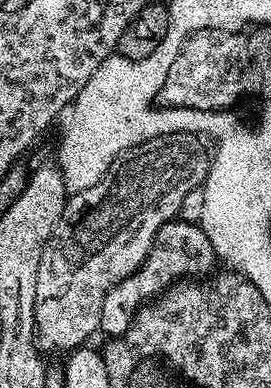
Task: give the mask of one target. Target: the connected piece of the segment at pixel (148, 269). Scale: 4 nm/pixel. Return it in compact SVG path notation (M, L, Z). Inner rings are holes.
M175 220L164 223L158 235L154 237L154 243L142 268L131 278L120 280L120 284L116 284L108 292L108 296L104 296L104 308L100 312L100 330L103 335L123 334L134 322L134 314L138 307L147 300L157 298L175 280L186 280L191 276L206 276L215 269L213 266L214 262L216 263L216 255L208 236L199 233L198 238L194 238L194 230L196 234L196 226L192 222Z

